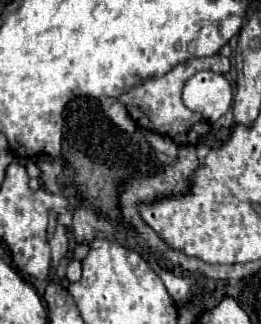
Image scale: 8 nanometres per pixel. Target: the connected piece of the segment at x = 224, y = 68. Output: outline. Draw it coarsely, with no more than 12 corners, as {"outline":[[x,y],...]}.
{"outline":[[220,54],[186,60],[118,102],[138,126],[194,146],[210,124],[182,104],[200,70],[226,74]]}

